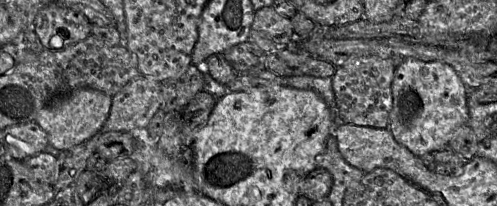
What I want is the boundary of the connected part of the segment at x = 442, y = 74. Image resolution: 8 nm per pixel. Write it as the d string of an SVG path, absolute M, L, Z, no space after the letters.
M408 59L395 69L388 129L399 144L418 157L435 152L447 145L454 133L468 123L468 94L469 89L449 64Z

